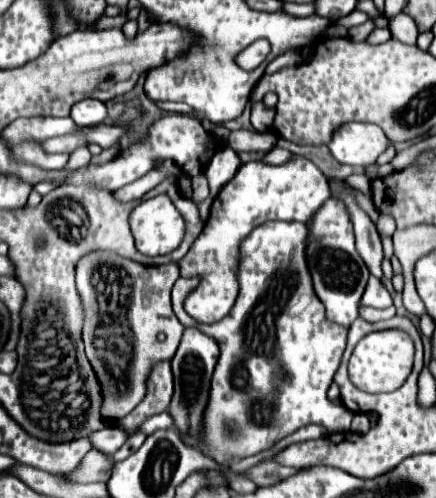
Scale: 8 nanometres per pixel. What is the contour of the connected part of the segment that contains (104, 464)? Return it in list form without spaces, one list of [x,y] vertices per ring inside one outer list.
[[[92,448],[88,456],[84,456],[84,464],[80,464],[80,468],[72,472],[72,476],[64,476],[64,478],[74,482],[108,482],[112,466],[114,466],[112,456]]]

